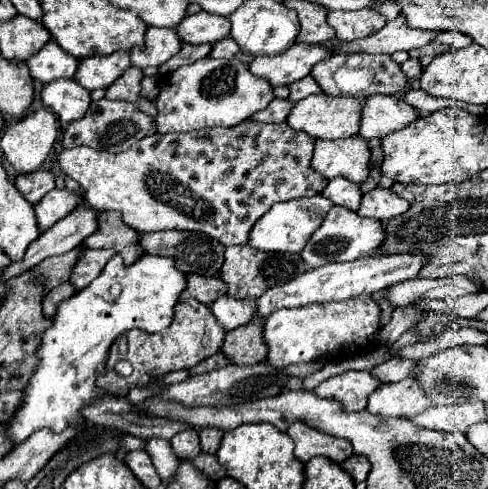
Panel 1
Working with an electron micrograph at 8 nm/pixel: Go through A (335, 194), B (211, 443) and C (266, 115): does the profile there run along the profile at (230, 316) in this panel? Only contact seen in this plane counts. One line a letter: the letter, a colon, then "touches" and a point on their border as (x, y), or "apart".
A: apart
B: apart
C: apart

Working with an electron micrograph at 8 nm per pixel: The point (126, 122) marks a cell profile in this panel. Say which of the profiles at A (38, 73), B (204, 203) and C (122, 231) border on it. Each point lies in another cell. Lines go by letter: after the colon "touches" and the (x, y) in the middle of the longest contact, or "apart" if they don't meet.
A: apart
B: touches (108, 151)
C: apart

